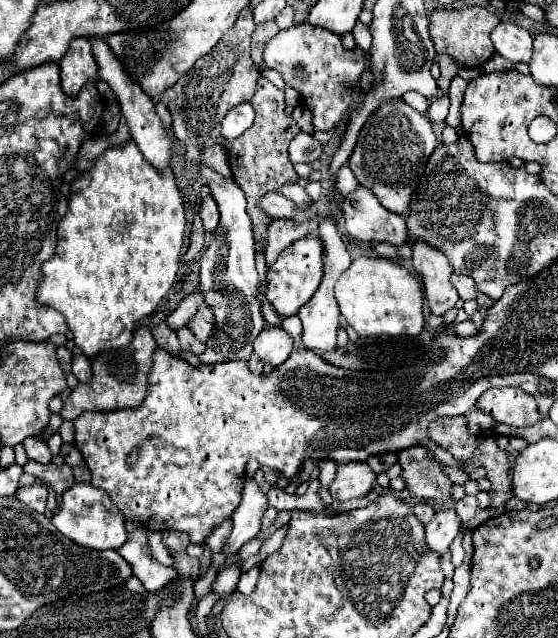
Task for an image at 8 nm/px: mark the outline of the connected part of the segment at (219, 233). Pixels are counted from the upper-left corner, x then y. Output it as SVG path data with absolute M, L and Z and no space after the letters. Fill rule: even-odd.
M202 165L202 181L210 187L218 209L220 223L212 233L212 241L200 259L200 293L214 313L214 331L206 341L206 351L198 355L202 363L222 363L234 359L250 359L252 343L264 327L260 309L260 277L254 267L254 235L252 221L246 213L244 191L232 181L218 175L214 169Z

